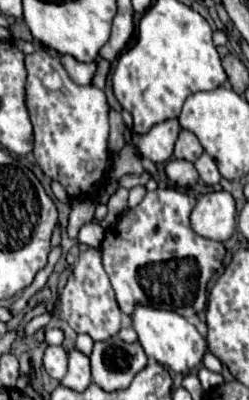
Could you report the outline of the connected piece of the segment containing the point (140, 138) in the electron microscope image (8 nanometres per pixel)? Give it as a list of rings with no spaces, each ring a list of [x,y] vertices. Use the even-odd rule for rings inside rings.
[[[167,119],[153,125],[147,133],[135,133],[129,127],[125,129],[125,141],[135,145],[139,153],[153,163],[165,163],[173,155],[173,145],[177,141],[181,127],[177,119]]]

